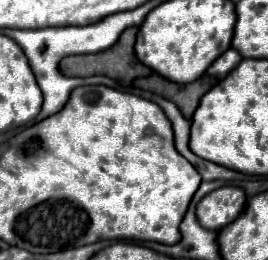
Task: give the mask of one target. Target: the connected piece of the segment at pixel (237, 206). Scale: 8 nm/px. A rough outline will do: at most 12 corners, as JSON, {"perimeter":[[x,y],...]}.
{"perimeter":[[222,186],[196,206],[200,226],[220,230],[246,206],[238,186]]}

